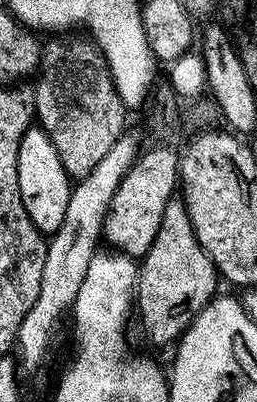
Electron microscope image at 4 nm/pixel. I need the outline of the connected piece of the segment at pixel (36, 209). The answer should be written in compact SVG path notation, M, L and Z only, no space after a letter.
M40 126L29 127L19 142L17 173L19 174L19 194L23 198L23 206L31 222L43 234L57 232L67 210L71 177L65 173L65 167L59 162L55 146Z

